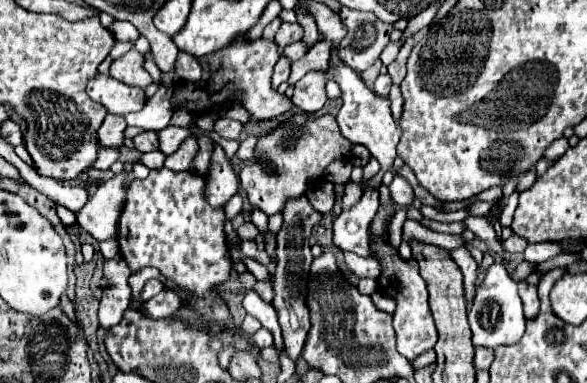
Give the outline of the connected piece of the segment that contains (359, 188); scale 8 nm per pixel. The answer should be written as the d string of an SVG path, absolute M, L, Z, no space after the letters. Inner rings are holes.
M349 180L349 182L345 184L345 188L343 188L343 200L341 200L341 206L343 206L345 210L351 208L351 206L355 206L355 204L361 200L363 190L365 190L363 182L353 182L353 180Z

